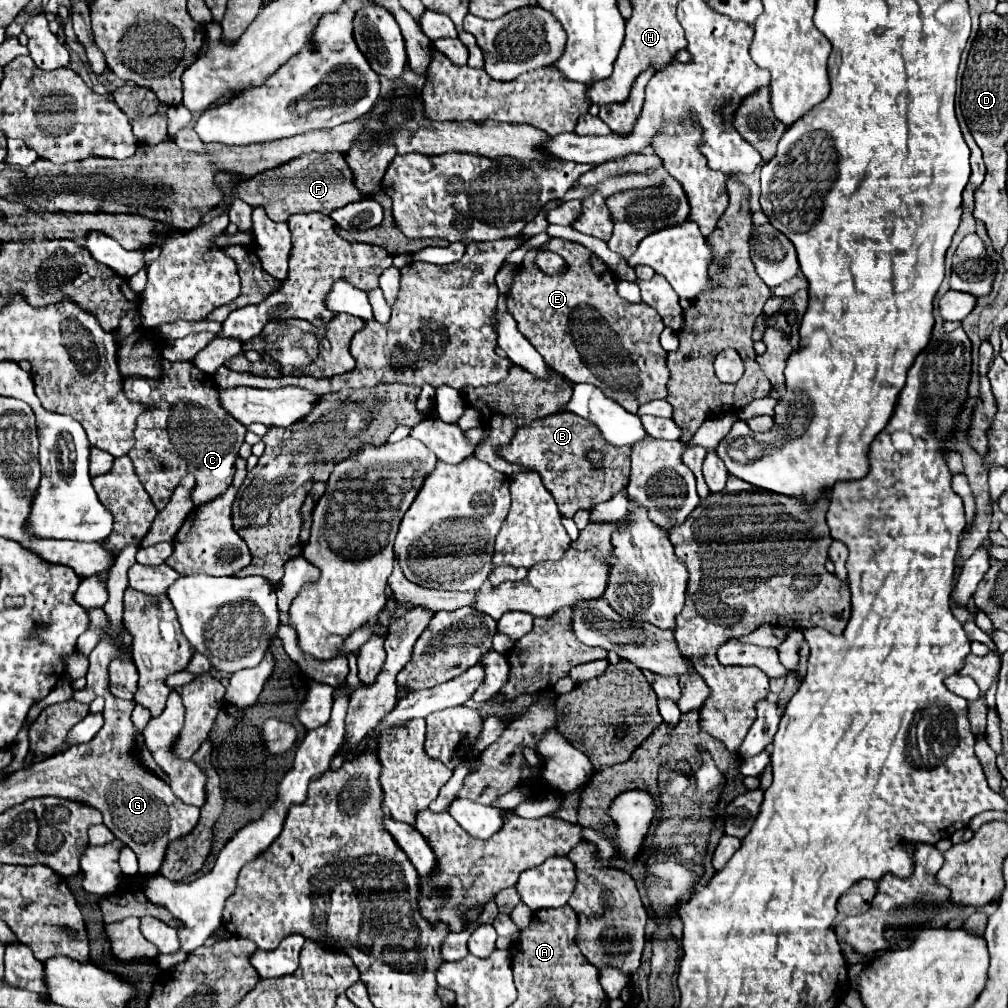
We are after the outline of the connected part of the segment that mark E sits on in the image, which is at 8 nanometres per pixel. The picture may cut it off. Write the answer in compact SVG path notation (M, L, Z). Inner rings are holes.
M553 238L543 248L559 252L563 260L567 260L567 272L553 278L543 276L543 272L539 272L531 264L531 252L535 250L529 250L523 258L523 272L515 276L513 286L507 294L507 308L517 320L519 332L539 350L547 366L563 374L569 382L595 384L605 396L613 398L627 412L633 414L637 414L639 406L645 402L667 398L667 352L659 344L659 334L663 332L665 324L659 320L659 314L647 304L631 304L619 298L615 292L615 274L599 256L589 252L585 246Z

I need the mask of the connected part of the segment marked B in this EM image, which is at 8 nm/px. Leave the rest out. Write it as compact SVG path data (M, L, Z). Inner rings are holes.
M571 412L537 418L533 424L519 428L515 438L505 448L501 448L499 454L503 454L503 458L509 462L517 462L525 468L537 470L541 480L545 480L545 488L555 496L559 512L567 518L573 518L573 514L581 508L591 510L595 504L607 502L615 492L623 490L629 480L631 448L613 450L613 446L605 444L595 424ZM591 450L603 452L601 456L611 456L611 466L593 468L591 460L587 460L587 454Z

